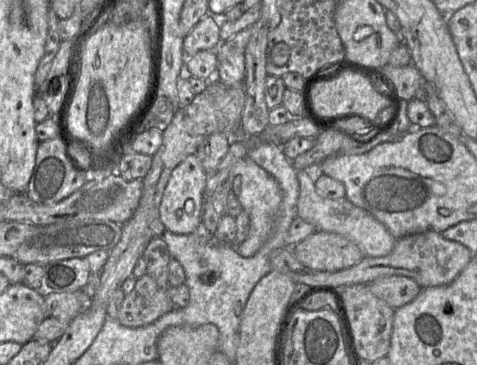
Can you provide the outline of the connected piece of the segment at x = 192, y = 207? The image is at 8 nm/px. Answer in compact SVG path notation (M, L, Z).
M196 154L187 156L172 171L159 207L165 229L175 234L191 234L201 230L206 172Z

